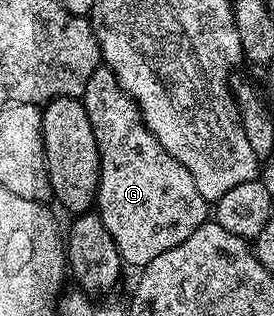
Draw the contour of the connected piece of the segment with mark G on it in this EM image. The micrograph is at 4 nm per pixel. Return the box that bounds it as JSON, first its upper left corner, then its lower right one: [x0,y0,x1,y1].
[80,66,208,270]

